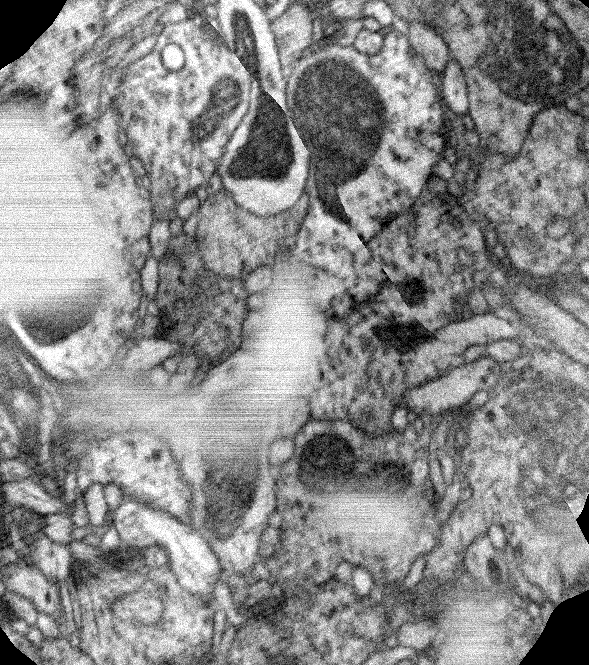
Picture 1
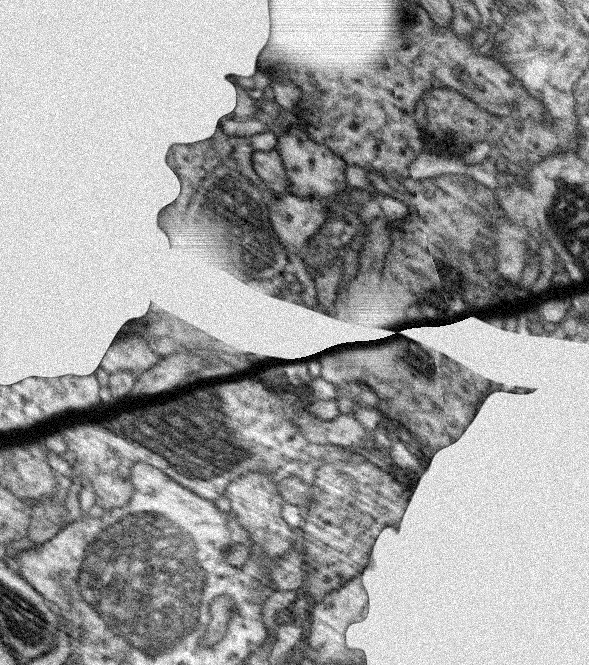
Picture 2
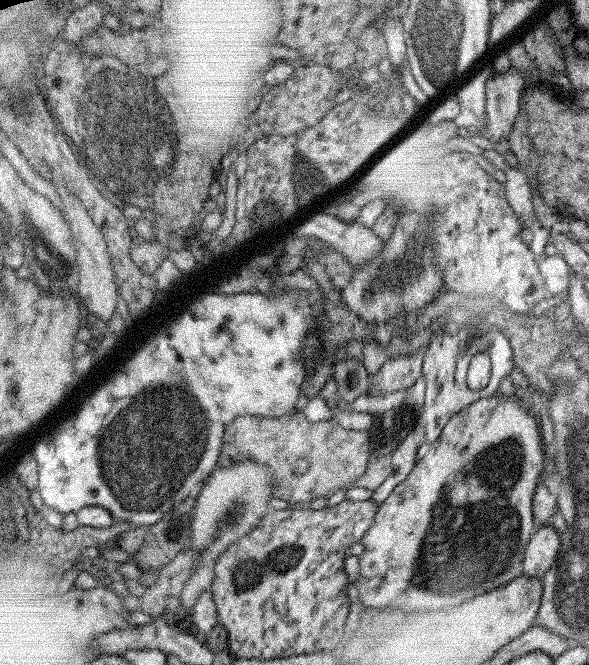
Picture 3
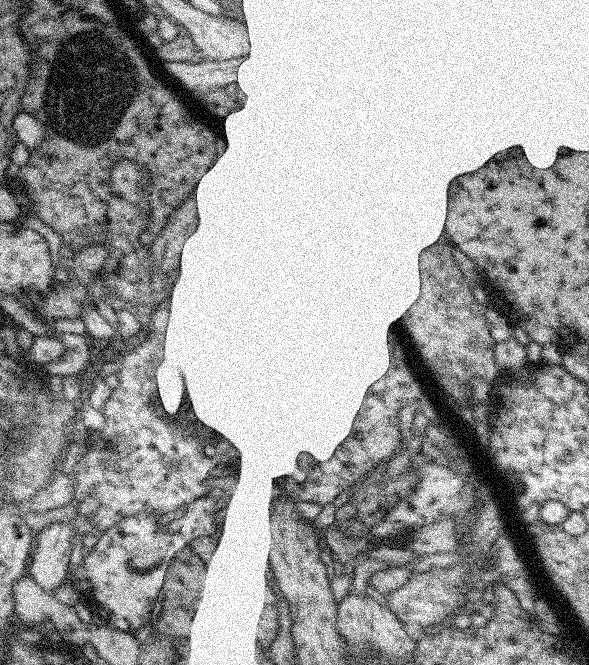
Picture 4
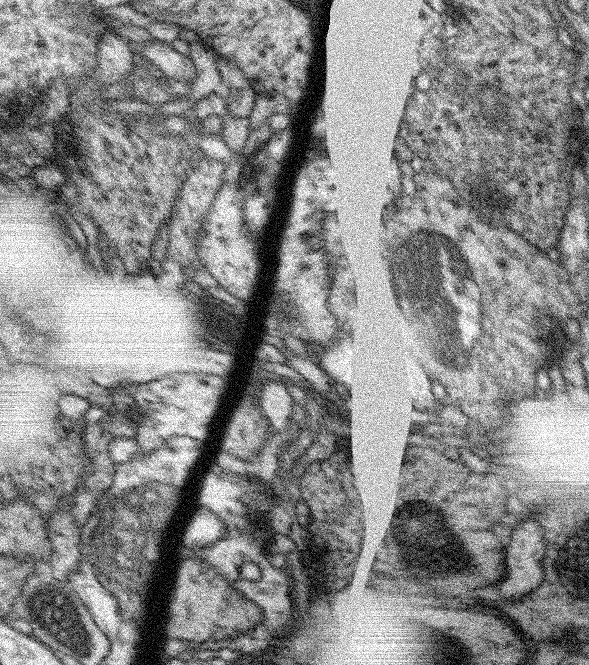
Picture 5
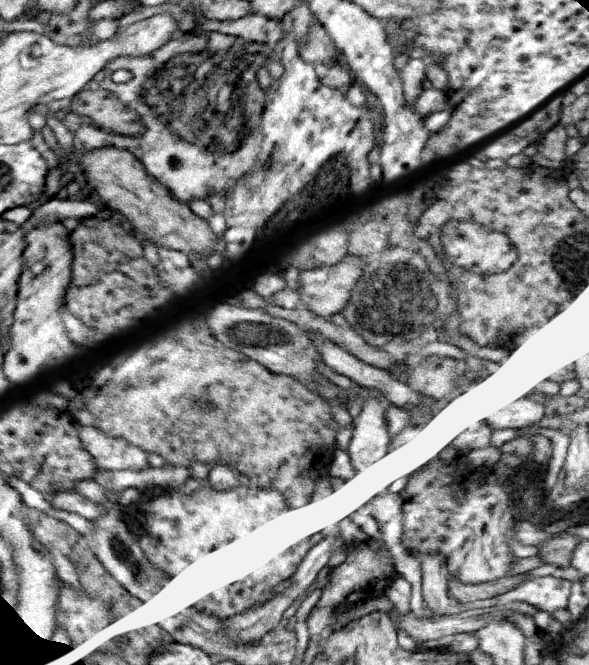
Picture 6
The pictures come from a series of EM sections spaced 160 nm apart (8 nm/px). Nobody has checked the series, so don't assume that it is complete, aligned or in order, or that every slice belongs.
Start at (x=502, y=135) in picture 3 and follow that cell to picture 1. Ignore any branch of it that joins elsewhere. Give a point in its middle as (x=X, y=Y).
(x=191, y=560)

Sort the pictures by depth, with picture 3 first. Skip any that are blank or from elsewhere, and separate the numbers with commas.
3, 1, 4, 6, 2, 5

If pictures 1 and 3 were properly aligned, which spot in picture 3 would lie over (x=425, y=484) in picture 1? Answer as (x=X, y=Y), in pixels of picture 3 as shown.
(x=252, y=198)

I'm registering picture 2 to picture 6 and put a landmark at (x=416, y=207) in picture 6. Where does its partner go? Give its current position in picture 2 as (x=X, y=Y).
(x=148, y=320)

